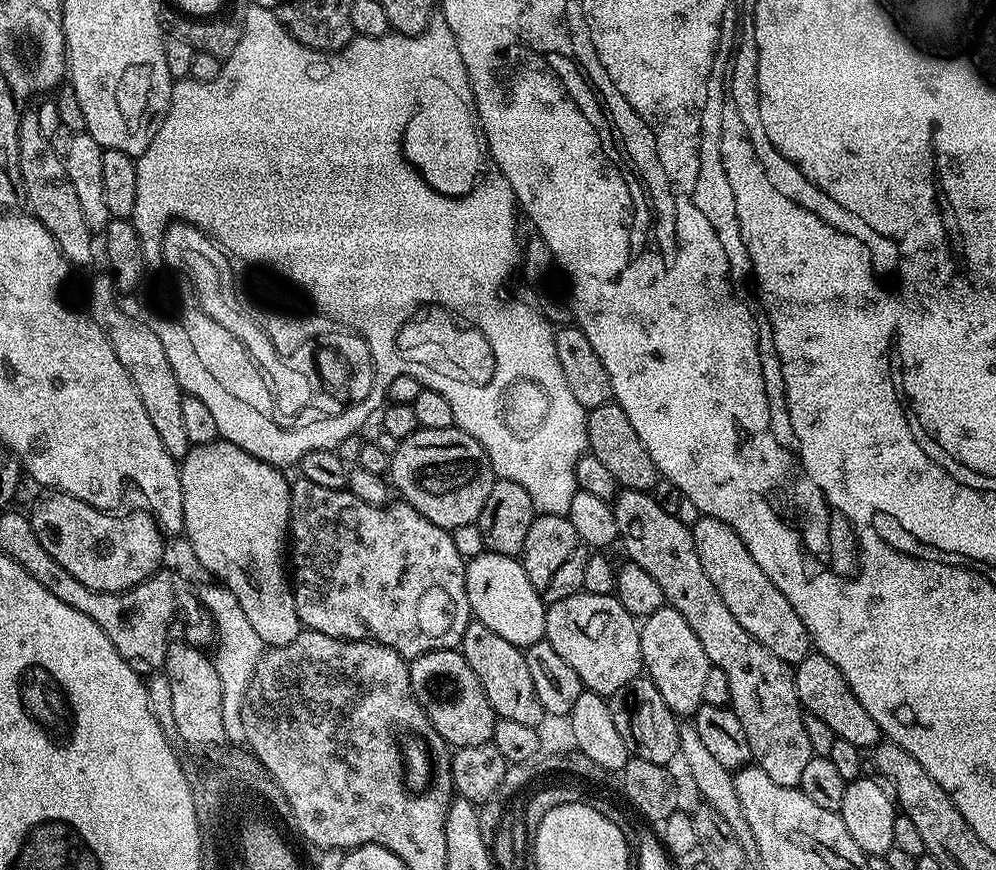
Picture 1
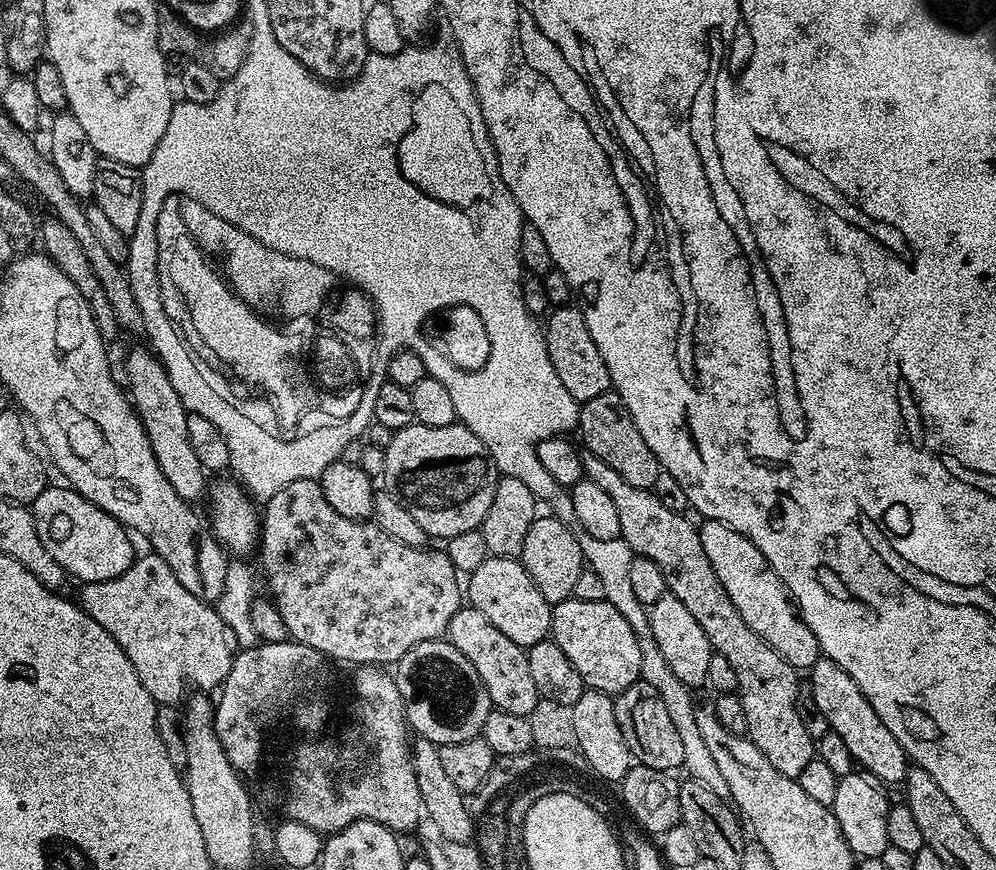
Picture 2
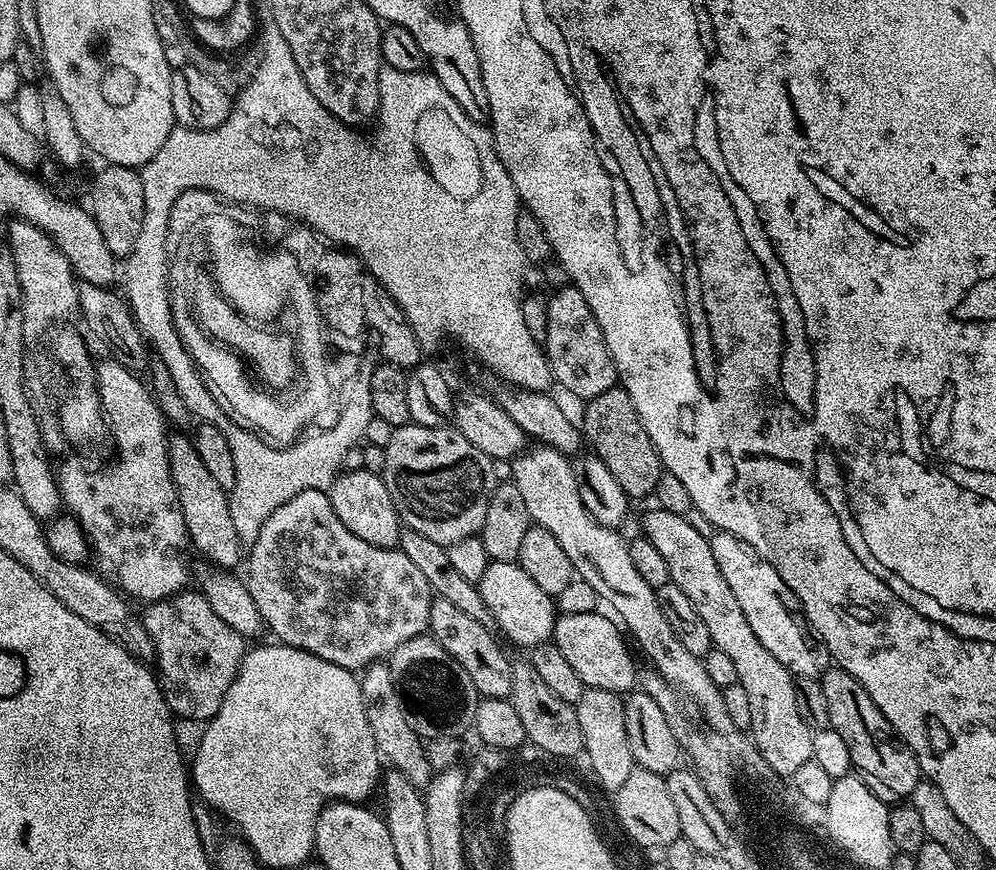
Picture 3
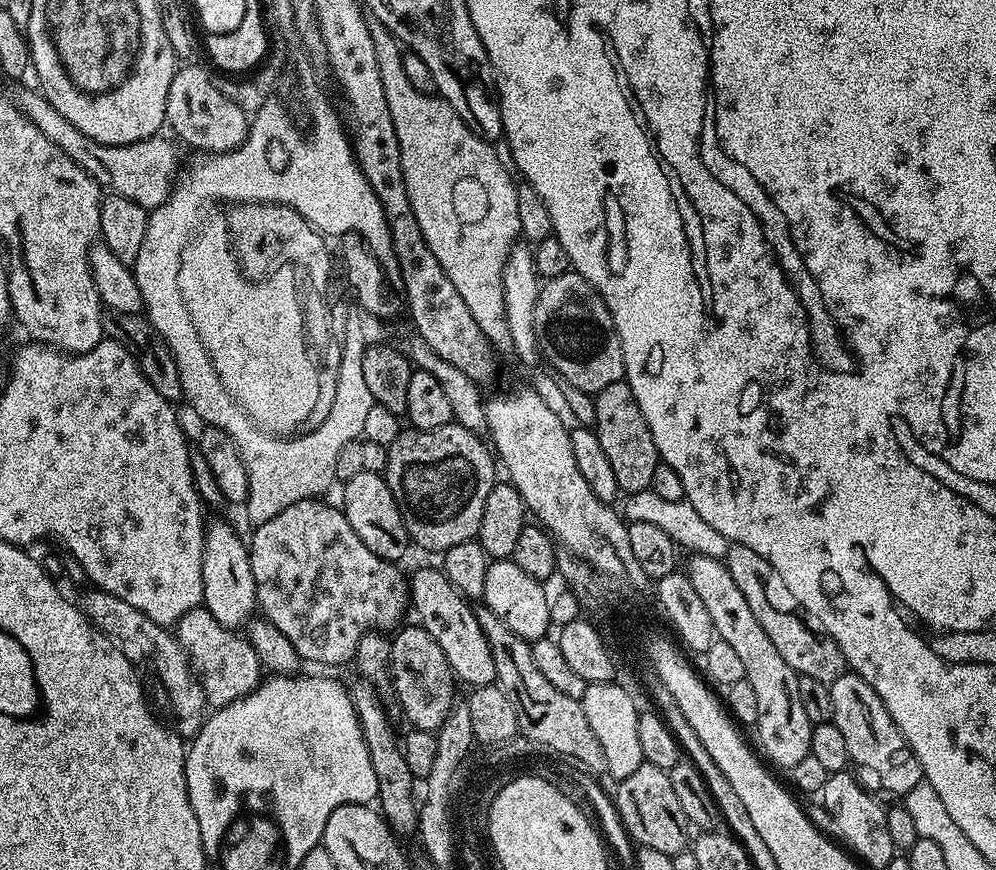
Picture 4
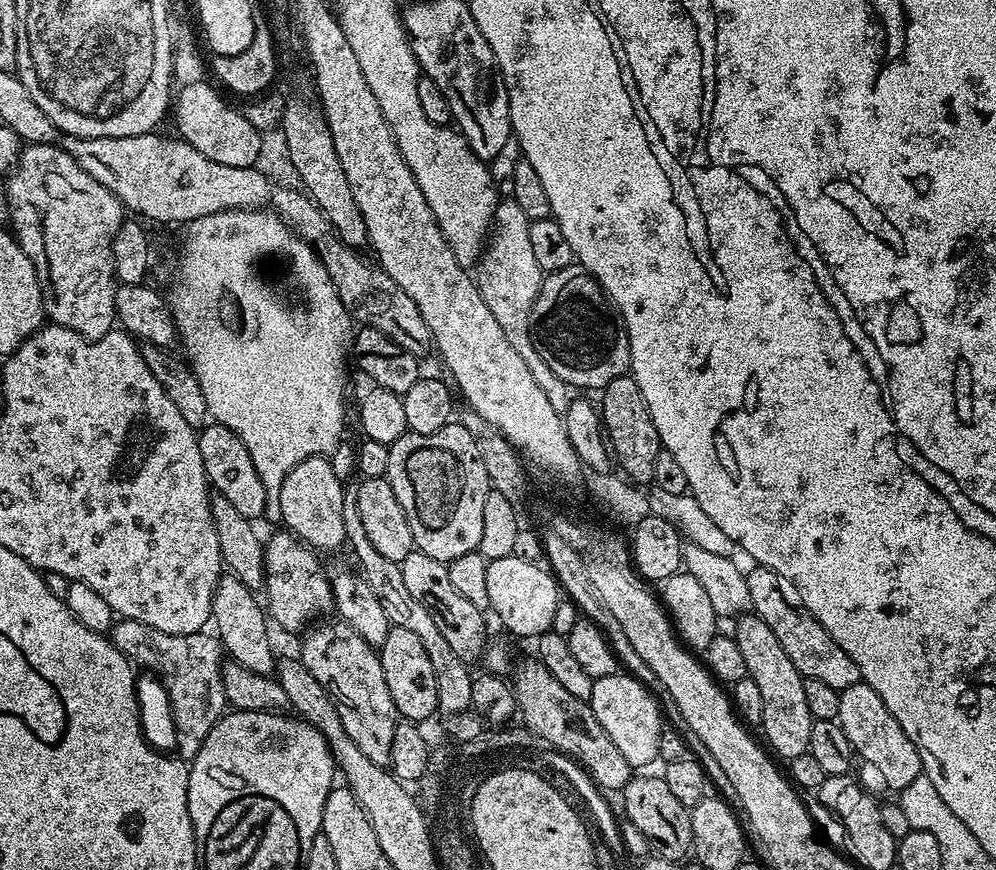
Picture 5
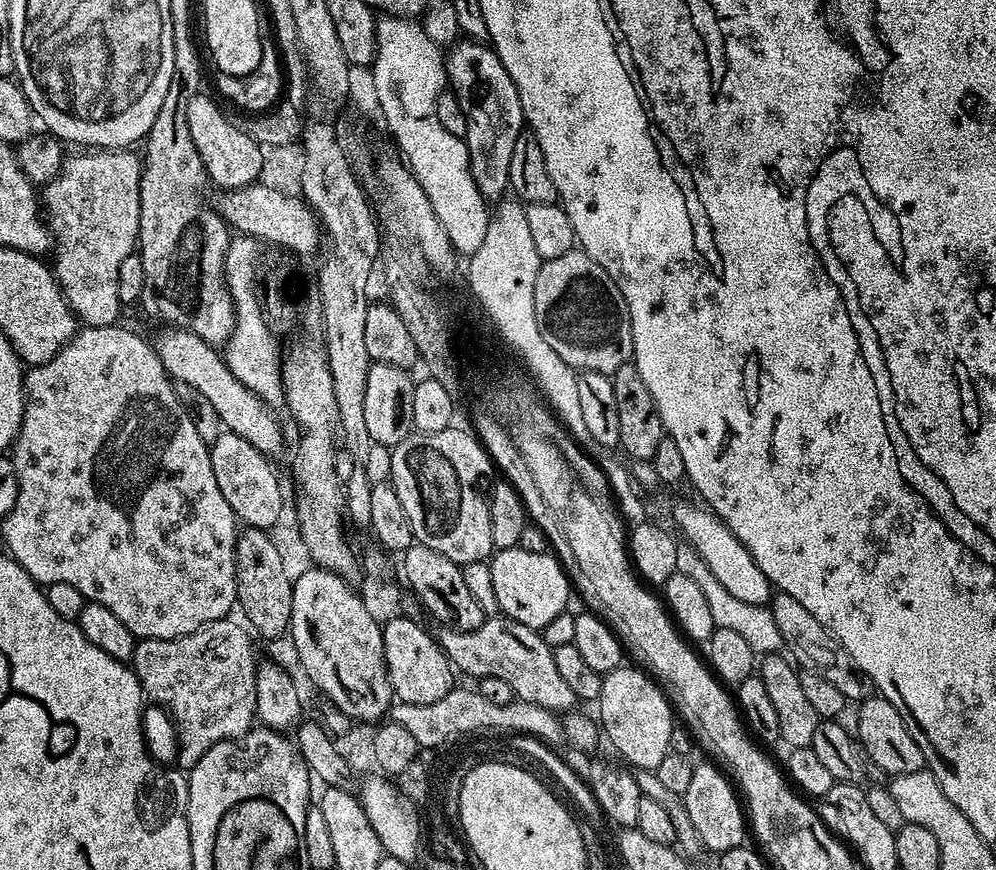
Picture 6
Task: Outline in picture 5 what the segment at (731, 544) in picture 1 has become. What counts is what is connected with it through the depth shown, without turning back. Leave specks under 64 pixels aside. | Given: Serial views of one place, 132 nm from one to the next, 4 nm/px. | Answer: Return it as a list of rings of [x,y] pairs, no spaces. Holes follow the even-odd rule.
[[[756,566],[753,569],[753,572],[749,571],[746,576],[752,603],[751,611],[760,616],[766,626],[770,626],[770,631],[778,637],[782,650],[786,650],[786,658],[794,662],[801,676],[805,680],[818,678],[818,682],[826,682],[826,686],[834,686],[838,690],[861,683],[860,671],[854,658],[850,658],[850,654],[846,654],[846,650],[842,650],[842,646],[838,646],[838,642],[830,638],[822,622],[818,622],[814,614],[806,610],[806,602],[802,602],[798,590],[794,590],[794,582],[789,582],[782,578],[782,574],[769,568]]]

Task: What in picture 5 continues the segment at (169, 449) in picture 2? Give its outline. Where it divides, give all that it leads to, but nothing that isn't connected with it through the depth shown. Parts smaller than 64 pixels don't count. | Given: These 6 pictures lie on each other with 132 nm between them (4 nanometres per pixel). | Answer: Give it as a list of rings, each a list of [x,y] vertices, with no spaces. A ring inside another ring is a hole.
[[[231,574],[221,575],[214,602],[212,603],[211,623],[223,651],[232,654],[231,659],[237,664],[254,670],[254,674],[272,676],[278,663],[278,656],[272,653],[272,640],[268,637],[268,624],[265,609],[256,601],[257,593],[246,587],[238,577]]]

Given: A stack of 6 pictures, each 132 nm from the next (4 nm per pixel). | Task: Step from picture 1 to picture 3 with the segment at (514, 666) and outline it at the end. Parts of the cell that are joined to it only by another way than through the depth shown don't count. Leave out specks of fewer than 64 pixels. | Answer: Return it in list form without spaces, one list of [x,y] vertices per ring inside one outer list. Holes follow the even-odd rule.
[[[436,598],[430,606],[428,632],[432,639],[440,643],[442,650],[446,650],[446,654],[454,657],[462,666],[462,670],[470,674],[470,682],[474,682],[481,697],[503,700],[511,697],[512,663],[510,656],[500,649],[501,641],[494,635],[493,629],[482,626],[482,622],[474,622],[474,618],[462,614],[462,610],[457,610],[451,602]]]

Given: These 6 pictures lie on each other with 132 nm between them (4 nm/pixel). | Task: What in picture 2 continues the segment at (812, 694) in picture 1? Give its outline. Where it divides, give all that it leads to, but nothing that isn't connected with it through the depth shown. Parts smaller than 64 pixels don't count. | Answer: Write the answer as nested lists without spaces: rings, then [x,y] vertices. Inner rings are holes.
[[[821,655],[820,660],[814,662],[814,666],[807,673],[806,683],[810,686],[814,702],[817,703],[818,710],[822,710],[829,729],[844,739],[853,761],[867,775],[885,785],[903,785],[910,767],[908,755],[902,750],[898,738],[894,738],[894,734],[886,730],[886,722],[882,722],[882,718],[874,714],[874,706],[870,706],[866,694],[858,690],[858,682],[854,682],[854,678],[850,678],[850,674],[846,674],[846,670],[838,666],[838,662]]]

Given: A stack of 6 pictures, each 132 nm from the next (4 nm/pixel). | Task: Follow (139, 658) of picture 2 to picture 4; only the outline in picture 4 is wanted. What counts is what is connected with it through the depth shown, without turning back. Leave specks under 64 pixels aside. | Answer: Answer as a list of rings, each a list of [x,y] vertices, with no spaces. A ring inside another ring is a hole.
[[[201,606],[190,610],[180,619],[180,623],[175,625],[174,635],[184,647],[184,652],[188,656],[188,663],[191,664],[195,679],[202,686],[204,696],[208,699],[209,705],[213,709],[226,706],[246,694],[250,694],[260,685],[262,679],[262,669],[258,654],[254,654],[254,646],[239,631],[222,626],[214,614],[210,614],[208,609]]]

